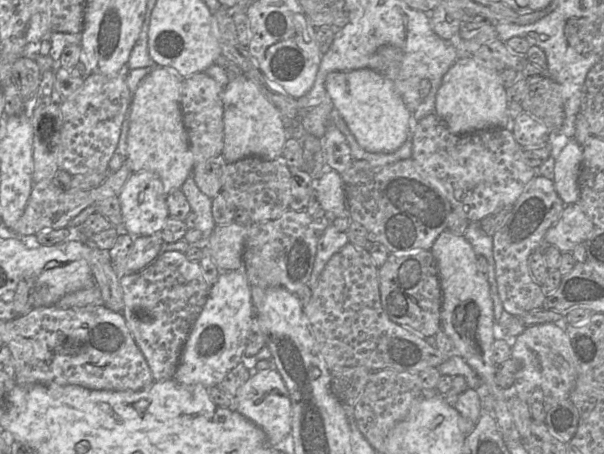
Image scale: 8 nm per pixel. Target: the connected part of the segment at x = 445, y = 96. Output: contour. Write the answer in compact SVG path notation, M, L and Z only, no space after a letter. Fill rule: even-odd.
M473 57L458 58L445 73L436 94L435 112L452 133L465 135L487 129L510 128L506 88L498 73Z

